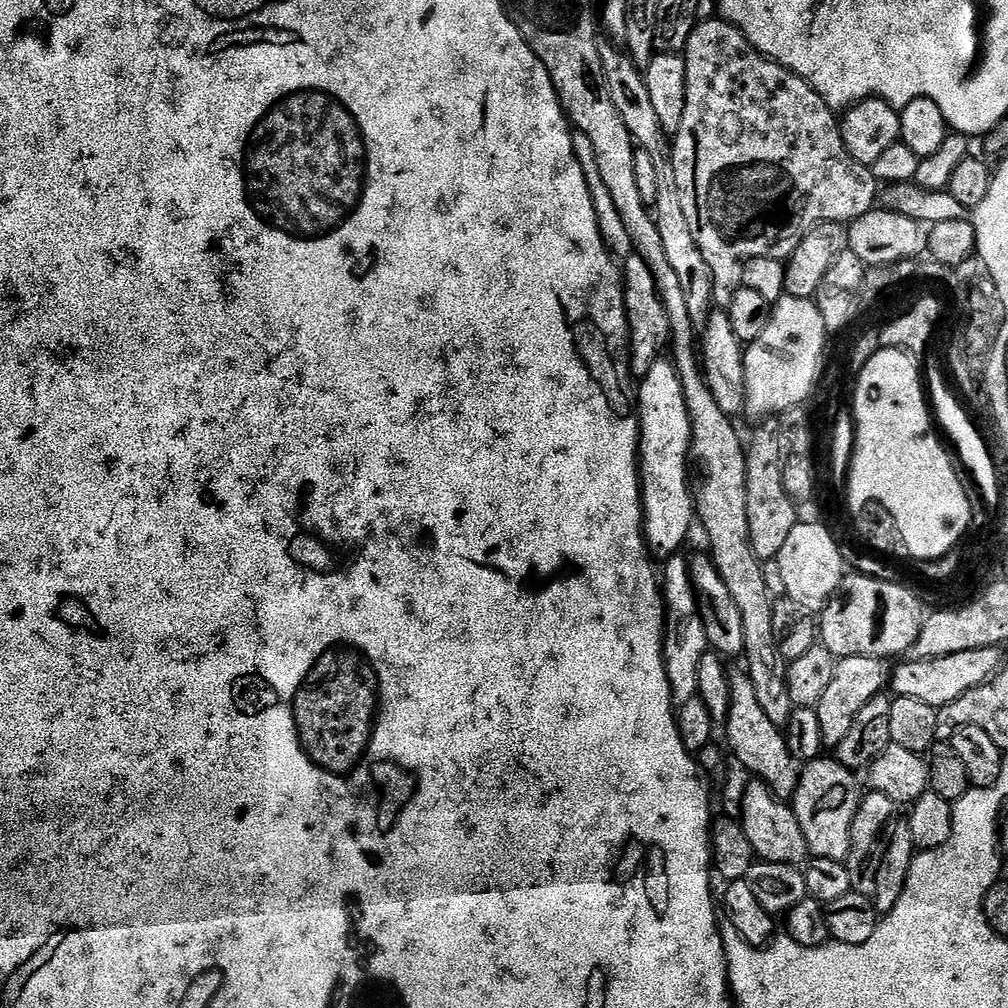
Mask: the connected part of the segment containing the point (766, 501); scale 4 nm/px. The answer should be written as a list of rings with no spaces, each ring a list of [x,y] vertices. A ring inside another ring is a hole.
[[[768,418],[752,436],[752,441],[747,441],[744,457],[746,458],[746,522],[750,526],[750,546],[756,557],[762,562],[775,561],[777,554],[782,550],[787,536],[793,532],[798,522],[796,516],[797,501],[790,498],[784,485],[784,462],[786,448],[782,443],[782,424],[779,419]]]

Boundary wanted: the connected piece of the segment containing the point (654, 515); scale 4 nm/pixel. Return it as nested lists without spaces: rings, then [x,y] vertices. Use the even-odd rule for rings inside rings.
[[[661,358],[661,359],[656,360],[654,362],[654,364],[652,366],[650,366],[650,370],[646,373],[646,375],[644,375],[642,377],[642,379],[639,381],[639,384],[640,384],[640,396],[639,396],[639,392],[638,392],[638,419],[640,422],[640,442],[638,445],[638,463],[640,466],[640,502],[644,509],[644,539],[648,545],[649,553],[651,553],[651,555],[653,557],[655,557],[655,559],[657,561],[667,562],[667,561],[673,559],[673,557],[675,557],[677,555],[677,553],[679,553],[676,551],[678,551],[679,548],[683,546],[684,539],[687,538],[688,531],[691,530],[692,524],[693,524],[693,528],[694,528],[694,521],[696,520],[696,505],[693,504],[693,502],[692,502],[692,489],[690,487],[690,473],[688,471],[688,451],[690,450],[690,446],[692,445],[692,427],[690,426],[690,414],[686,410],[686,398],[684,397],[684,391],[682,390],[682,382],[676,376],[676,366],[675,366],[675,364],[672,363],[671,359]]]

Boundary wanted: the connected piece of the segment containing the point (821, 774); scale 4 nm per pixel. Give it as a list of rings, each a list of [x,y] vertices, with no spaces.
[[[821,758],[807,761],[800,768],[800,781],[796,793],[792,795],[790,807],[798,818],[798,826],[802,826],[802,834],[806,838],[809,853],[817,860],[847,861],[850,850],[850,830],[854,826],[854,814],[858,814],[858,806],[862,799],[860,784],[856,781],[857,773],[851,768],[844,768],[834,758]]]

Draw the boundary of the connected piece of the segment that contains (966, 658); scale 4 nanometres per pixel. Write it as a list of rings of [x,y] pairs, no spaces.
[[[1003,647],[979,648],[978,650],[962,650],[962,654],[946,654],[933,660],[909,660],[906,664],[893,667],[890,672],[890,688],[896,696],[902,698],[918,698],[918,702],[926,702],[926,706],[939,710],[950,702],[962,698],[970,690],[993,680],[1005,667]]]

